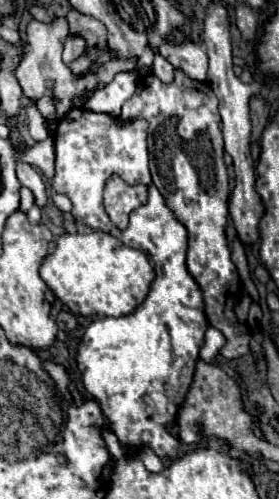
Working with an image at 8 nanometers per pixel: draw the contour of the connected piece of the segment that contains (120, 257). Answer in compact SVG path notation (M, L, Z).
M67 233L59 237L55 251L43 261L41 279L75 315L123 317L145 301L155 281L155 269L143 251L123 245L109 233Z

